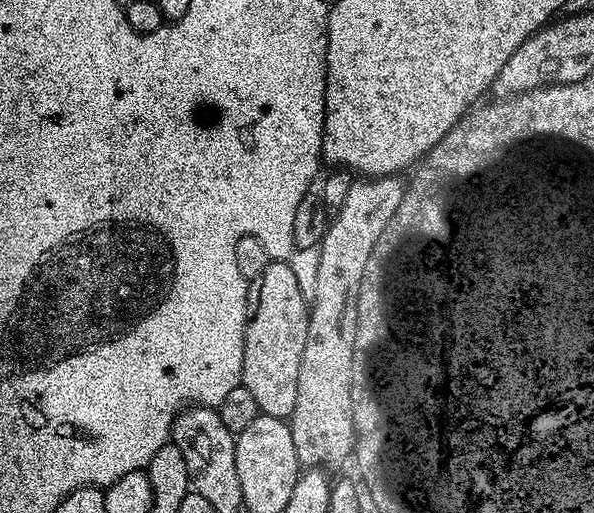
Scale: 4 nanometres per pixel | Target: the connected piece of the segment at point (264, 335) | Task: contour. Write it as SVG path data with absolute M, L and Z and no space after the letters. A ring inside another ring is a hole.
M272 260L256 279L258 291L253 291L252 309L246 320L242 369L242 386L252 392L259 411L283 420L289 419L296 408L296 380L300 377L300 356L304 356L310 319L303 279L286 262Z

